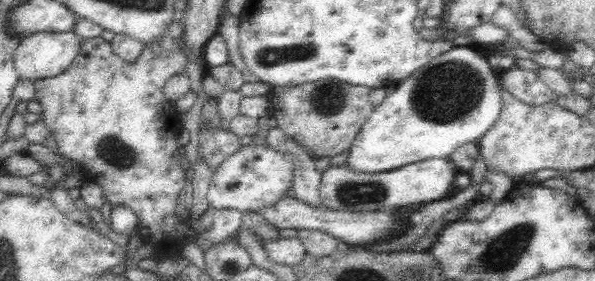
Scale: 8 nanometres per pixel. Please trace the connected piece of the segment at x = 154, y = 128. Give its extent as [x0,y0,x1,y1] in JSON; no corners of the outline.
[33,21,191,258]

